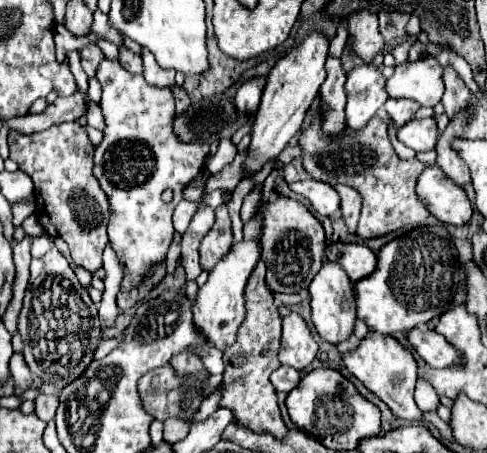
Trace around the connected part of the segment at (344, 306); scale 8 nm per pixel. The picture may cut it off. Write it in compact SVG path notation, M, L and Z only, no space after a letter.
M324 260L320 272L314 276L314 280L308 286L312 296L312 322L316 326L316 332L322 336L322 340L330 344L340 344L348 340L354 334L354 322L356 322L356 304L354 304L354 288L348 280L346 272L334 264Z

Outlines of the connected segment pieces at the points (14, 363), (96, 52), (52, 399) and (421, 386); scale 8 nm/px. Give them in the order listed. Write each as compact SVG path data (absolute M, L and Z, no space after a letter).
M13 353L9 362L9 370L15 380L14 395L19 397L33 383L30 370L24 360L23 353Z
M92 44L92 46L82 48L80 56L82 56L82 68L84 68L84 72L88 74L88 78L94 78L96 70L98 70L98 64L102 62L104 52L96 44Z
M40 394L36 400L34 400L34 414L38 418L42 418L44 422L50 422L54 420L54 412L58 408L58 396L56 394Z
M420 378L418 384L416 384L416 394L414 394L414 398L416 398L416 404L418 404L418 408L420 408L422 412L436 412L438 406L440 406L438 394L436 394L434 388L432 388L428 382L424 382L422 378Z

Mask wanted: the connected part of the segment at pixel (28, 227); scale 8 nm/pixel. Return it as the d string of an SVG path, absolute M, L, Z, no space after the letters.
M32 214L24 222L22 223L22 226L24 228L24 231L26 234L30 236L43 236L44 235L44 229L38 222L38 218L36 218L36 214Z

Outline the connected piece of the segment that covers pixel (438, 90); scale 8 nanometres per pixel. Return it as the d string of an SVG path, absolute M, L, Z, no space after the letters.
M432 56L398 64L392 78L386 80L386 92L390 98L410 98L420 106L436 106L444 94L442 72L444 68Z

